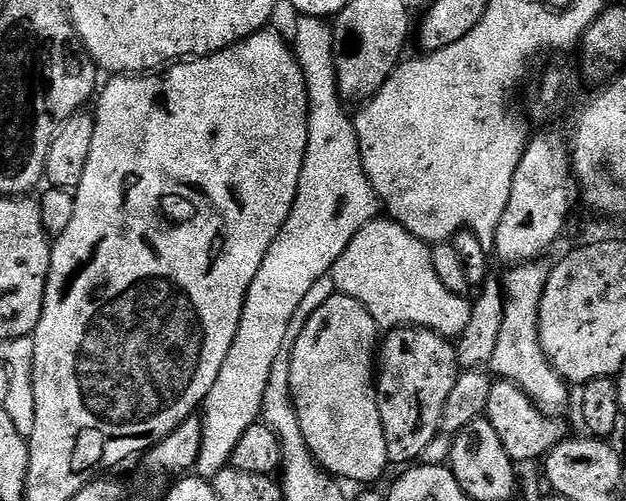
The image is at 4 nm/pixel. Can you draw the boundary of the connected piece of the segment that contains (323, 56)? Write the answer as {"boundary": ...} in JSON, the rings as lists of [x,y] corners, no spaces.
{"boundary":[[[301,16],[299,20],[290,45],[298,67],[302,67],[308,96],[308,142],[302,175],[290,215],[266,251],[258,275],[254,275],[254,283],[250,283],[238,335],[234,335],[234,343],[230,343],[226,363],[222,363],[222,371],[218,371],[218,379],[214,379],[214,387],[210,387],[202,406],[202,447],[194,473],[205,479],[214,478],[218,471],[229,468],[238,439],[261,420],[272,368],[289,344],[288,328],[300,304],[323,277],[331,274],[347,245],[358,231],[377,219],[382,209],[364,170],[353,118],[350,113],[348,117],[340,96],[331,24],[323,17]]]}

